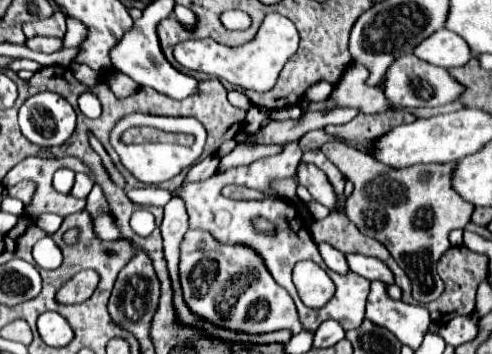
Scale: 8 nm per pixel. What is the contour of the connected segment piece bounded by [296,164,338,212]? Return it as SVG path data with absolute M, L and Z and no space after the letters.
M298 166L298 184L306 186L308 192L312 194L312 198L320 204L324 204L330 212L338 210L338 194L334 192L334 188L330 186L330 180L326 178L326 174L322 170L318 170L316 166Z

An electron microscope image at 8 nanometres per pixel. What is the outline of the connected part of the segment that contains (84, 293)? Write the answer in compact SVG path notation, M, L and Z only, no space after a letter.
M82 270L60 286L60 290L56 292L56 302L58 304L84 302L96 290L96 284L98 284L98 274L94 270Z

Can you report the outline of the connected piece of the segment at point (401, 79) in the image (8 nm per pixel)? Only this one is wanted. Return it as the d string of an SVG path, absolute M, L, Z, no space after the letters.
M414 54L410 56L402 56L398 58L398 62L394 62L388 72L386 72L386 100L392 104L390 108L424 108L424 106L442 106L448 102L454 102L456 98L460 98L460 94L466 88L456 82L446 68L428 64L420 58L414 58Z

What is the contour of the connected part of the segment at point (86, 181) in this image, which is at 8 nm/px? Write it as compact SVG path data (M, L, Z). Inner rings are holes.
M76 174L76 184L70 194L76 198L86 198L90 194L92 186L94 186L94 180L88 174Z

